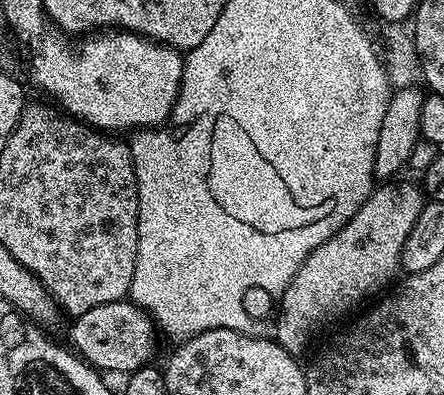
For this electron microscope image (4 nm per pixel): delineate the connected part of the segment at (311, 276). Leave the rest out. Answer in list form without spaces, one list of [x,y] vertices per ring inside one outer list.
[[[385,183],[374,188],[372,195],[364,201],[363,207],[344,227],[309,253],[307,259],[300,265],[299,271],[296,272],[295,278],[280,294],[275,319],[275,322],[277,321],[275,339],[287,352],[296,357],[300,356],[313,333],[323,323],[345,314],[377,291],[382,292],[394,280],[392,277],[400,268],[402,249],[423,209],[425,195],[418,184],[417,186],[411,183],[393,184],[397,183]]]

